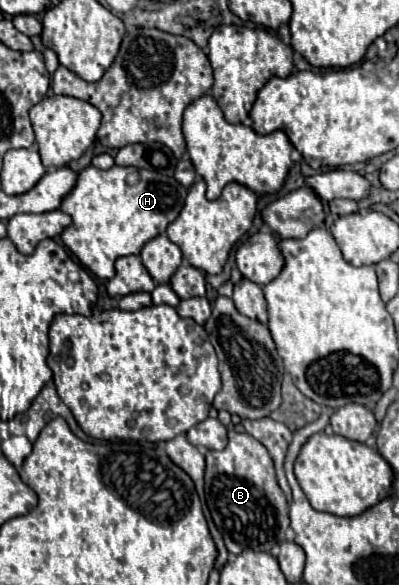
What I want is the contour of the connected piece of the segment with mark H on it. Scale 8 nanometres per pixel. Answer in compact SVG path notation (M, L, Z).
M88 166L78 172L74 188L62 198L60 210L66 212L72 218L72 224L62 230L62 242L70 252L80 260L84 268L88 268L94 276L110 280L114 278L114 262L120 256L128 254L140 254L142 246L152 240L154 236L162 234L170 222L180 214L186 198L186 188L172 176L158 174L156 170L144 170L134 166L112 166L108 170L98 170L94 166Z

